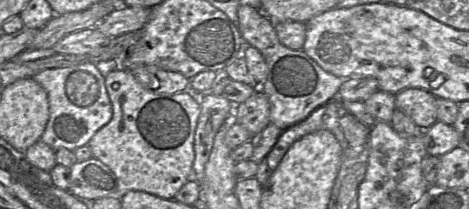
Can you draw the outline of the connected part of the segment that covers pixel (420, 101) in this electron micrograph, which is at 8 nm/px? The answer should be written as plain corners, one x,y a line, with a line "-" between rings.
406,88
395,95
395,107
409,116
419,129
427,130
437,121
436,99
436,96
424,89

